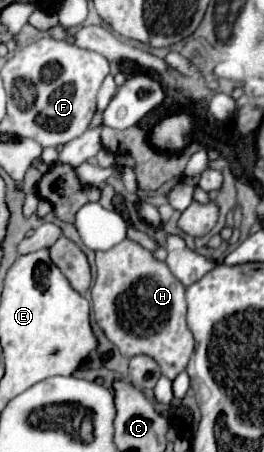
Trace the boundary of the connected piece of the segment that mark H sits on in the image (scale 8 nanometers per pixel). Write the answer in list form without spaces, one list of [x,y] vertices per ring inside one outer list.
[[[128,239],[108,251],[98,251],[96,269],[98,277],[92,287],[92,309],[98,327],[124,357],[130,359],[138,353],[154,357],[162,373],[174,379],[186,369],[194,351],[194,339],[186,325],[184,285],[170,273],[166,263],[156,261],[148,249]]]

